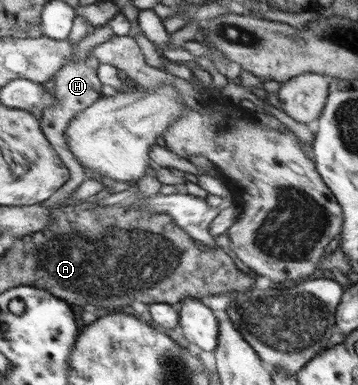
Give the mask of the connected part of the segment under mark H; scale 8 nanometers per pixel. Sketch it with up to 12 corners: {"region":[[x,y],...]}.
{"region":[[91,54],[55,75],[57,103],[39,120],[70,179],[46,203],[64,202],[88,180],[65,133],[76,113],[103,97]]}

